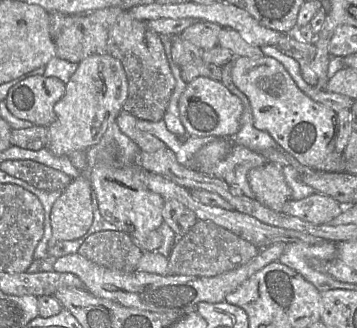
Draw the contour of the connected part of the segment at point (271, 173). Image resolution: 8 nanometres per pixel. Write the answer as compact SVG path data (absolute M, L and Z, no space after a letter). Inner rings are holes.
M266 162L248 172L248 183L255 199L262 205L281 212L284 204L291 199L291 189L287 185L282 166Z

